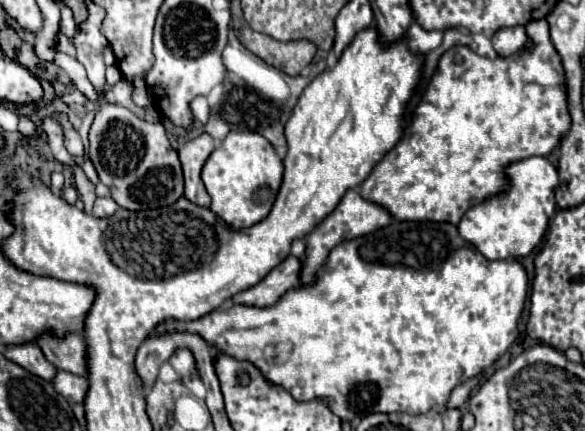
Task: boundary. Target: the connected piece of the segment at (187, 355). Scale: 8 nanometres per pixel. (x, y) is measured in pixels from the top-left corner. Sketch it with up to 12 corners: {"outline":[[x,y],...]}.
{"outline":[[179,347],[169,359],[179,379],[197,373],[195,357],[189,349]]}

